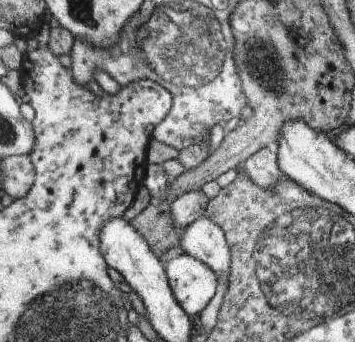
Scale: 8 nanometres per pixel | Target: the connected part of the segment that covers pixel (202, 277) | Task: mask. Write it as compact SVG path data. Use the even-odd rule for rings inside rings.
M187 253L166 265L167 277L177 301L188 314L202 314L217 293L217 273L207 263Z

